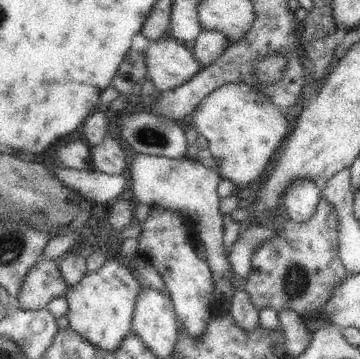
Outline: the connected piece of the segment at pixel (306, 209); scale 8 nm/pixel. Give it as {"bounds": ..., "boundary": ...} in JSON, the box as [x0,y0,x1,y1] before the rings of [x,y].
{"bounds":[283,179,322,221],"boundary":[[[300,179],[287,186],[283,194],[284,214],[295,221],[305,221],[316,210],[321,196],[322,186],[312,179]]]}

